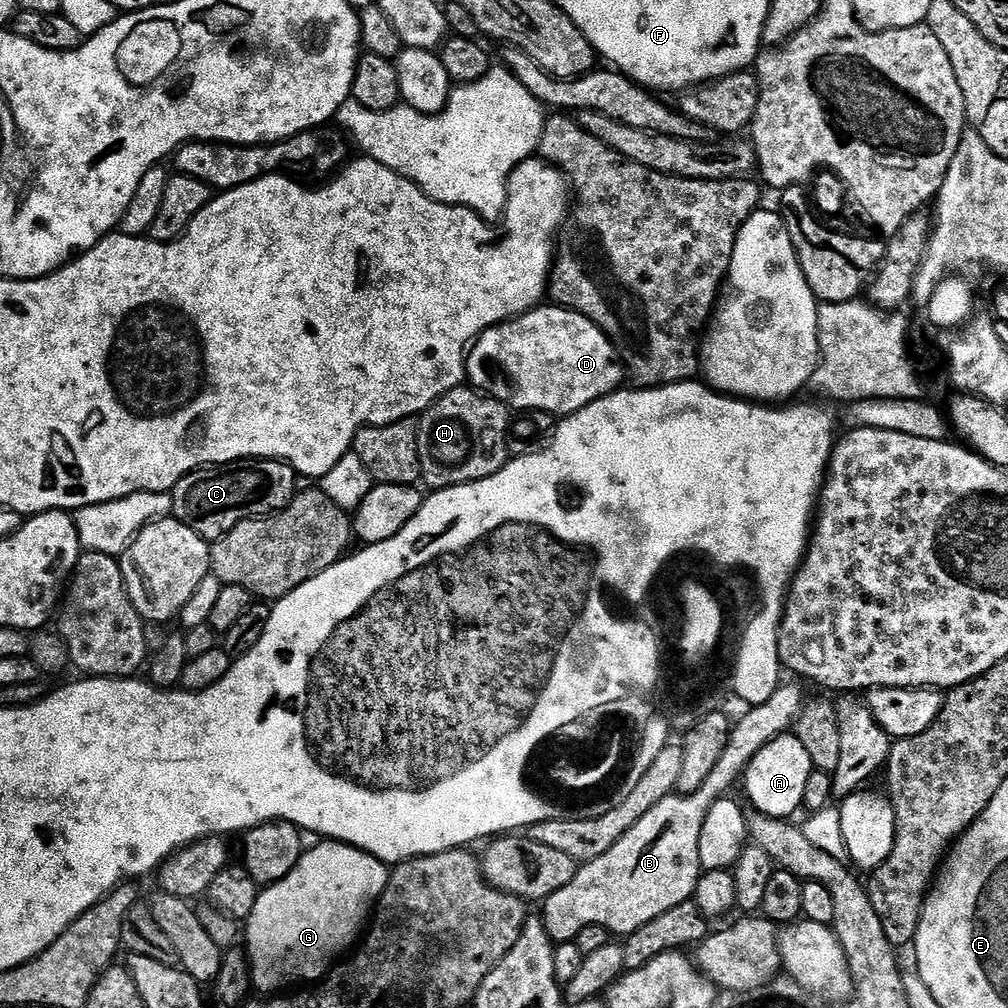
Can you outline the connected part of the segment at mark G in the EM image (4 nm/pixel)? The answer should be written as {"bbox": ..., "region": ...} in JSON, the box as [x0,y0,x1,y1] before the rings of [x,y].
{"bbox":[246,838,389,994],"region":[[[324,838],[313,849],[305,851],[294,870],[286,874],[286,878],[276,884],[267,885],[257,895],[254,910],[246,921],[246,955],[250,961],[251,983],[255,991],[260,991],[257,992],[260,994],[276,994],[281,990],[291,989],[288,988],[291,984],[312,986],[323,981],[333,965],[345,953],[357,947],[376,905],[380,902],[380,896],[386,890],[389,875],[389,865],[369,852],[355,848],[353,844],[341,844],[338,840]]]}

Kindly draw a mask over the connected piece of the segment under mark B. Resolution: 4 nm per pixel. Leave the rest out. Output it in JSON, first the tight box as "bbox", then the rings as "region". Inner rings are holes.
{"bbox":[542,683,806,942],"region":[[[781,683],[773,696],[765,704],[758,704],[747,709],[748,713],[739,721],[735,721],[732,729],[732,736],[728,739],[728,747],[724,749],[722,758],[718,758],[718,766],[714,766],[714,774],[702,782],[702,786],[696,792],[687,794],[673,794],[662,798],[606,854],[598,858],[581,863],[576,870],[576,876],[562,890],[550,894],[547,900],[543,901],[542,919],[548,937],[553,942],[572,942],[586,926],[602,926],[610,934],[616,932],[620,938],[627,938],[634,930],[646,926],[646,922],[654,922],[658,914],[666,914],[666,910],[674,910],[682,902],[693,899],[696,894],[696,887],[700,881],[702,871],[699,860],[699,839],[702,835],[702,826],[706,821],[707,812],[714,806],[716,800],[727,797],[732,787],[737,787],[738,781],[743,777],[744,771],[748,768],[748,763],[762,750],[764,746],[774,738],[785,735],[795,725],[796,717],[800,715],[806,697],[800,693],[800,688],[796,684]]]}

